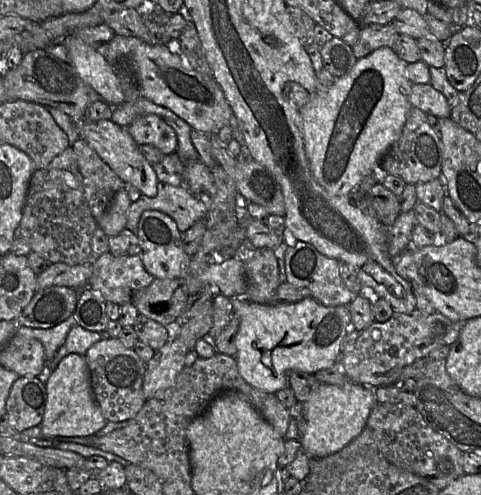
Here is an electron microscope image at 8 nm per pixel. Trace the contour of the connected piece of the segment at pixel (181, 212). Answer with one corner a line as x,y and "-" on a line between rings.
158,182
155,197
143,195
138,201
132,202
127,214
126,228
136,234
138,222
143,212
156,210
169,215
183,234
196,222
204,221
209,211
206,196
199,197
185,185
172,186

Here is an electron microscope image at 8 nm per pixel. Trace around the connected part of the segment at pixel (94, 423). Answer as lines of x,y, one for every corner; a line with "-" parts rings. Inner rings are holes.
83,355
65,356
52,370
45,387
47,400
40,425
44,439
94,436
108,423
94,398
90,370

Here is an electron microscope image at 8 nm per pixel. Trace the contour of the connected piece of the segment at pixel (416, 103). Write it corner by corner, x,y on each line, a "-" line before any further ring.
413,84
409,95
410,104
427,115
450,118
451,106
446,97
430,84

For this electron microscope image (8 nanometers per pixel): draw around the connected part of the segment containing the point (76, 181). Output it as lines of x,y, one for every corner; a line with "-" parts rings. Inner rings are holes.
71,146
31,176
18,234
49,264
83,264
94,259
91,240
98,222
84,196
83,179

